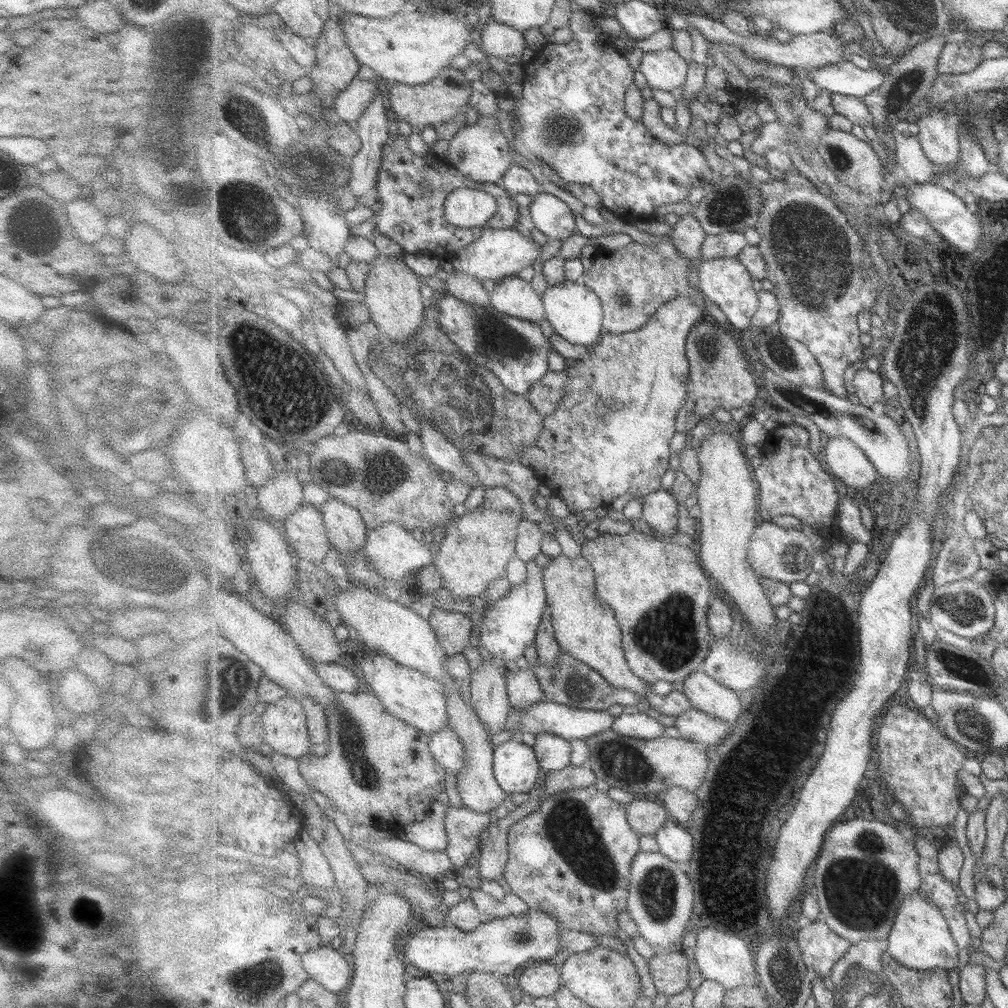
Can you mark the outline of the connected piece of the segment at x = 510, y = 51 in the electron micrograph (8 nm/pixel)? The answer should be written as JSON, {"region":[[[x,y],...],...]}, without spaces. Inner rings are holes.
{"region":[[[489,21],[482,31],[482,42],[479,45],[482,52],[495,58],[507,58],[518,56],[520,58],[525,50],[525,38],[523,33],[511,26]]]}

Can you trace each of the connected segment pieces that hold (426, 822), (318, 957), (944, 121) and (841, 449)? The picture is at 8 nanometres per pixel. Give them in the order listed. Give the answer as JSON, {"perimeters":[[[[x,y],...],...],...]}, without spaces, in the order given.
{"perimeters":[[[[435,801],[430,809],[431,812],[427,814],[427,818],[405,826],[405,840],[417,844],[429,852],[445,851],[449,838],[446,827],[449,803],[441,804],[441,802]]],[[[325,945],[314,948],[306,952],[302,965],[311,979],[334,993],[345,992],[353,978],[351,958],[343,949],[337,950]]],[[[949,109],[929,110],[916,122],[918,139],[925,154],[937,166],[955,166],[960,161],[962,146],[958,125],[952,121]]],[[[829,438],[823,452],[829,472],[842,481],[849,492],[863,492],[863,488],[871,488],[879,477],[865,452],[849,439]]]]}

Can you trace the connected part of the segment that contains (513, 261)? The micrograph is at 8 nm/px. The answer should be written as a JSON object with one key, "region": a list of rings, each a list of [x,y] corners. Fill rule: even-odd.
{"region":[[[487,227],[479,241],[473,242],[457,252],[454,270],[465,272],[490,286],[492,280],[500,282],[507,277],[515,277],[517,272],[521,272],[523,268],[533,266],[533,262],[540,256],[540,250],[537,243],[531,241],[521,231],[511,228],[492,229]]]}

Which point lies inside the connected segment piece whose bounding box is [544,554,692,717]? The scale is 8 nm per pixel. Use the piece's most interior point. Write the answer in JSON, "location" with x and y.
{"location":[586,627]}

